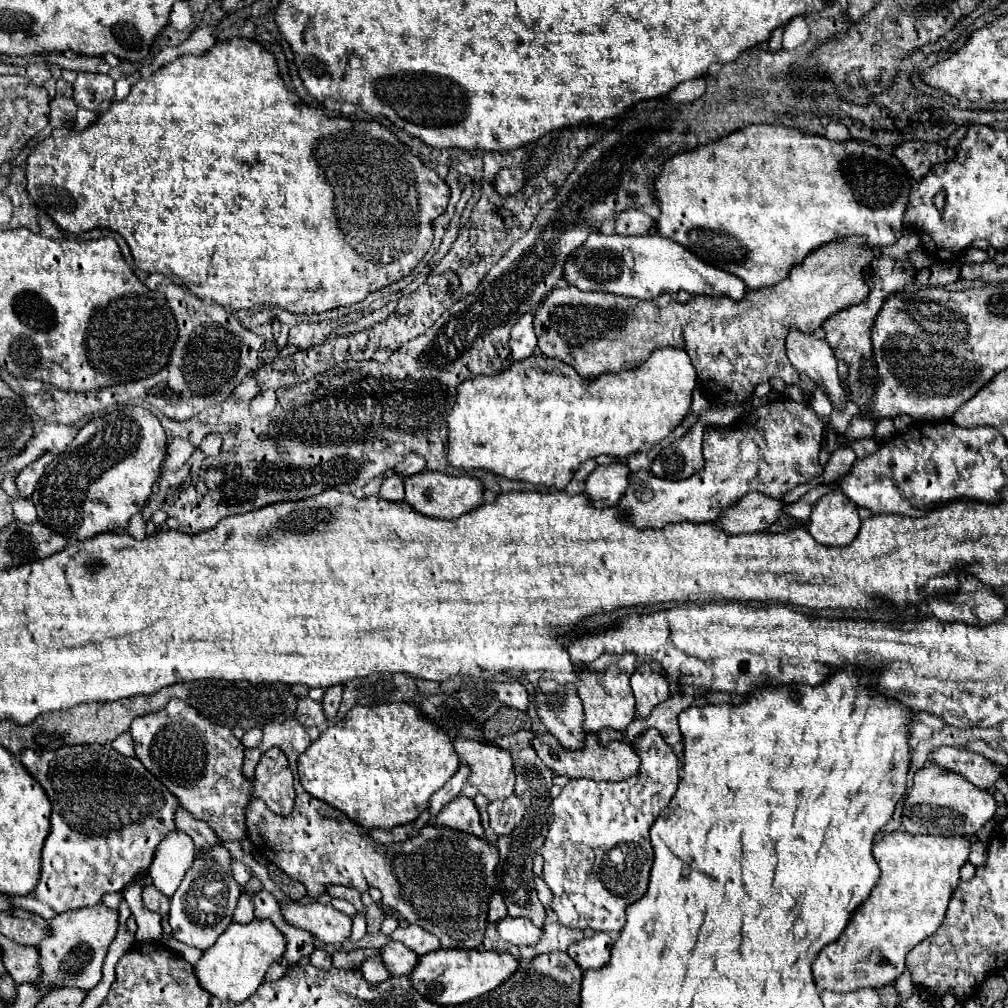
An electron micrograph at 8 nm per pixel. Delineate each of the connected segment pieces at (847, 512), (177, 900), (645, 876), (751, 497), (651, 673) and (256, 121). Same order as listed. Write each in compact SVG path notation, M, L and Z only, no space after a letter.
M829 492L813 506L809 518L809 534L825 546L849 546L861 520L857 504L853 504L843 492Z
M219 842L207 850L197 850L193 866L171 898L169 924L173 928L173 936L179 942L199 950L211 948L217 942L217 936L221 936L221 932L225 932L225 928L233 922L233 908L237 908L239 896L241 886L233 880L231 854L225 844Z
M651 728L645 730L631 744L637 750L641 768L635 776L621 782L597 782L589 778L571 780L553 800L553 822L549 826L543 854L543 880L553 892L553 910L557 920L575 930L587 932L621 932L625 924L625 906L637 902L649 886L649 872L653 864L653 848L649 842L649 828L659 812L671 802L679 784L679 760L663 736Z
M749 492L737 506L723 512L723 516L715 522L727 534L749 534L763 532L783 514L785 504L781 498L771 498L761 492Z
M639 664L631 676L631 690L635 696L635 712L637 716L645 718L649 712L669 698L669 684L667 678L653 670L649 664Z
M237 36L217 42L201 56L183 54L159 68L159 72L151 74L149 78L141 78L131 86L127 98L113 100L109 110L101 112L91 126L79 130L71 122L55 128L51 136L35 144L33 152L27 158L25 176L27 192L31 194L35 206L47 212L65 232L83 234L93 228L109 228L125 238L137 268L163 274L171 282L187 286L193 296L201 300L213 300L215 304L233 310L247 310L253 306L279 306L287 312L311 314L361 302L369 292L401 280L417 266L417 262L427 254L433 240L431 222L441 216L449 204L449 186L433 170L425 168L421 160L413 156L411 150L403 146L387 128L383 128L379 122L331 118L325 112L299 102L297 94L289 92L279 78L273 54L269 54L259 42Z

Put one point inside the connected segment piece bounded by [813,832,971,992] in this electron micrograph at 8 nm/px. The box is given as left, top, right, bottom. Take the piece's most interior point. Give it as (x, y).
(918, 873)

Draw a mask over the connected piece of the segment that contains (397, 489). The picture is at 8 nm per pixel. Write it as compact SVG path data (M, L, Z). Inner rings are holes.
M393 472L389 478L385 478L383 486L381 486L381 496L385 496L385 500L403 500L405 498L405 478L397 472Z

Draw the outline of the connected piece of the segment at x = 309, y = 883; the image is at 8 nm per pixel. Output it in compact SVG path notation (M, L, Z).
M295 780L295 806L289 816L273 814L259 798L251 796L245 808L247 836L253 842L255 852L259 852L267 862L281 868L293 880L307 888L307 896L317 898L325 892L325 886L341 884L367 892L369 888L379 888L383 892L383 904L399 912L407 924L417 924L441 940L441 948L479 948L483 942L487 926L489 900L495 894L495 874L499 864L499 848L485 838L469 836L469 832L457 832L455 828L441 828L437 824L425 824L421 832L407 840L391 846L381 846L373 842L367 832L353 824L343 812L331 808L329 804L309 796L301 784Z

